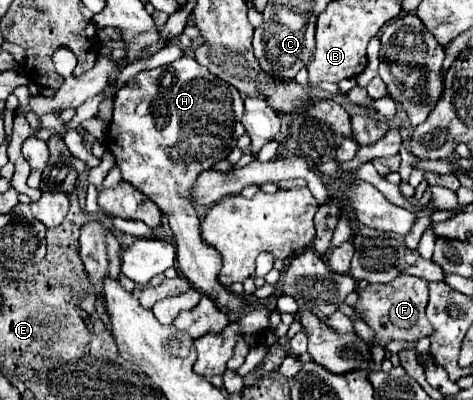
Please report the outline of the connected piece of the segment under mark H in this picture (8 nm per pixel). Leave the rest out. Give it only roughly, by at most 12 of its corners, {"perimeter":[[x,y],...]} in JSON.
{"perimeter":[[193,56],[143,70],[107,128],[123,180],[169,218],[181,274],[219,308],[193,188],[245,132]]}

